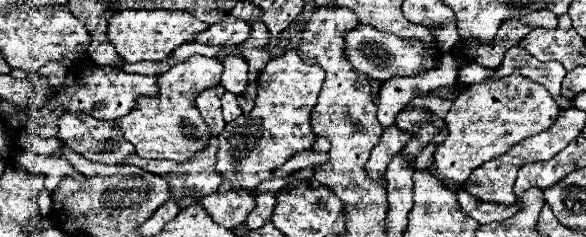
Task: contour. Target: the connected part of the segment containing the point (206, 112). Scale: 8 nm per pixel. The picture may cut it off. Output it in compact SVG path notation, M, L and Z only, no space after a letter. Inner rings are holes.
M215 86L215 88L209 88L209 90L201 92L195 98L195 106L199 108L201 118L209 126L211 136L219 136L223 132L223 128L225 128L223 116L221 116L221 102L219 102L221 94L223 94L223 88L221 86Z

